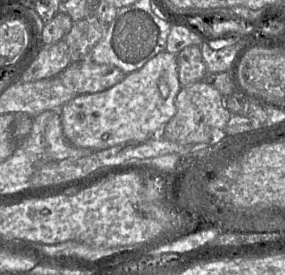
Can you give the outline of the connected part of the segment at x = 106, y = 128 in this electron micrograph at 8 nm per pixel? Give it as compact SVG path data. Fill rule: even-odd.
M162 51L111 88L79 94L63 105L60 116L64 135L73 145L92 150L146 142L157 136L175 115L175 99L181 88L177 55Z

